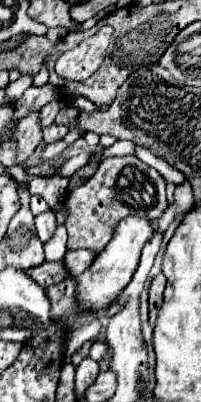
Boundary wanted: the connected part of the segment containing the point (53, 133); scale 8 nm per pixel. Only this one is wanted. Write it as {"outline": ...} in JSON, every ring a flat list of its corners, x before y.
{"outline":[[53,124,53,126,49,126,43,134,45,134,43,140,49,144,49,142,55,142,55,140,61,140,61,138,67,134,67,128,65,128,65,126,57,126,57,124]]}

